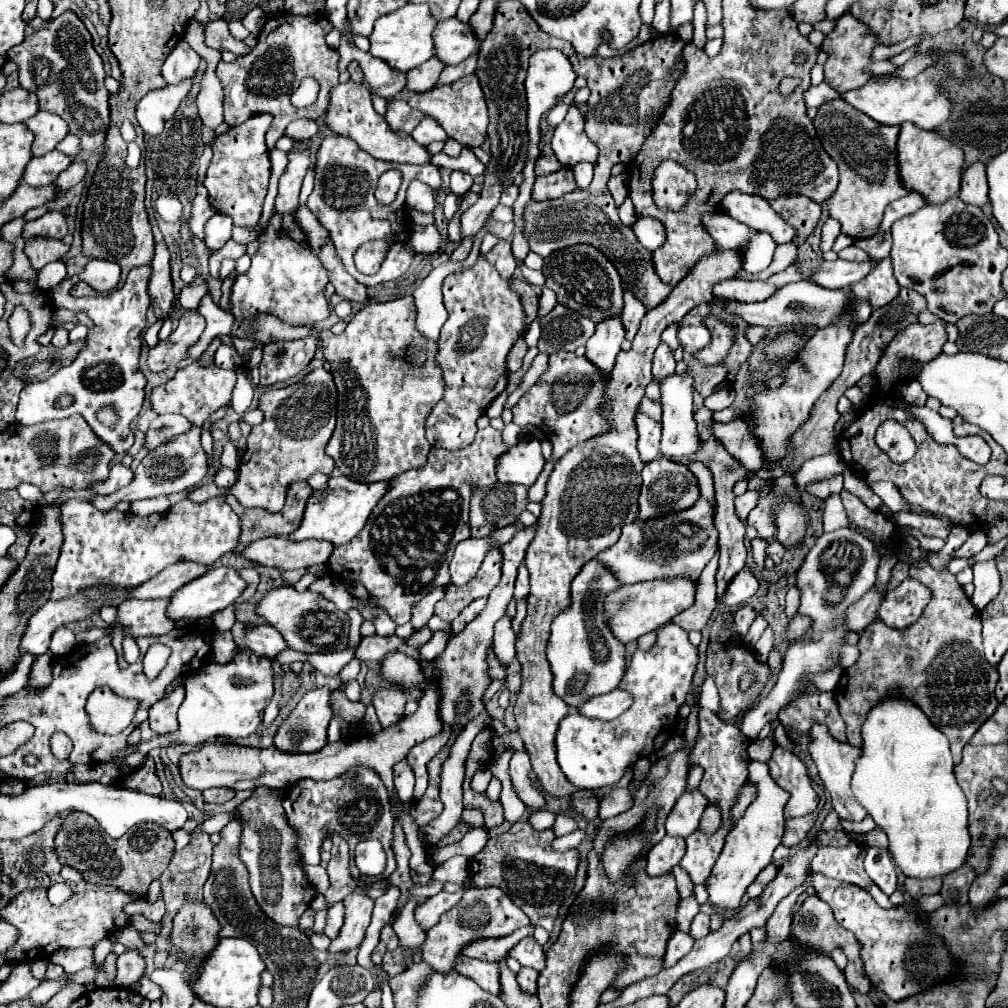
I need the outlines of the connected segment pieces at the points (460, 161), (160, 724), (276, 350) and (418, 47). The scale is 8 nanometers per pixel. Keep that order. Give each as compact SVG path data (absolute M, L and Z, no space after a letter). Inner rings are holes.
M464 147L460 155L457 157L450 157L443 152L432 156L431 164L437 167L445 167L451 170L461 170L470 174L472 177L482 175L486 170L486 165L482 164L471 151L471 149ZM478 166L480 171L478 171ZM481 167L484 167L482 171Z
M176 687L168 697L164 697L162 701L156 701L150 707L148 721L150 721L150 729L156 735L168 735L168 733L174 733L178 729L176 711L182 703L182 697L184 697L184 689Z
M308 335L304 339L294 341L266 343L262 349L262 361L258 365L262 387L288 381L296 377L300 371L304 371L314 357L316 343L318 343L316 335Z
M408 3L402 9L396 9L394 13L380 17L374 23L374 31L370 35L370 55L384 59L390 67L398 71L410 71L434 57L432 33L436 25L438 21L430 15L428 3Z

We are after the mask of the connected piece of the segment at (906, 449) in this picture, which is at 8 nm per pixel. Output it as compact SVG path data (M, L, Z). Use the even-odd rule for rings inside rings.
M884 421L878 427L878 431L876 431L876 445L894 463L906 463L916 453L912 435L898 421Z

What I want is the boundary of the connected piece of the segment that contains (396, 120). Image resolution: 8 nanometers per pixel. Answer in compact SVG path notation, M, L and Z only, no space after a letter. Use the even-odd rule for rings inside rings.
M388 99L386 103L386 121L390 123L390 127L412 133L414 127L420 123L422 113L418 109L412 109L404 99Z

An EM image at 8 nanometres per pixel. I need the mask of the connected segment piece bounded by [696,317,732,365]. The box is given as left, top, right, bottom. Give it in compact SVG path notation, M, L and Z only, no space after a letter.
M714 317L706 319L706 325L712 327L712 343L704 351L696 353L696 357L700 361L708 363L708 365L714 365L714 363L720 363L726 357L726 353L728 353L728 349L732 345L732 331L730 331L730 327L726 323L720 323Z

